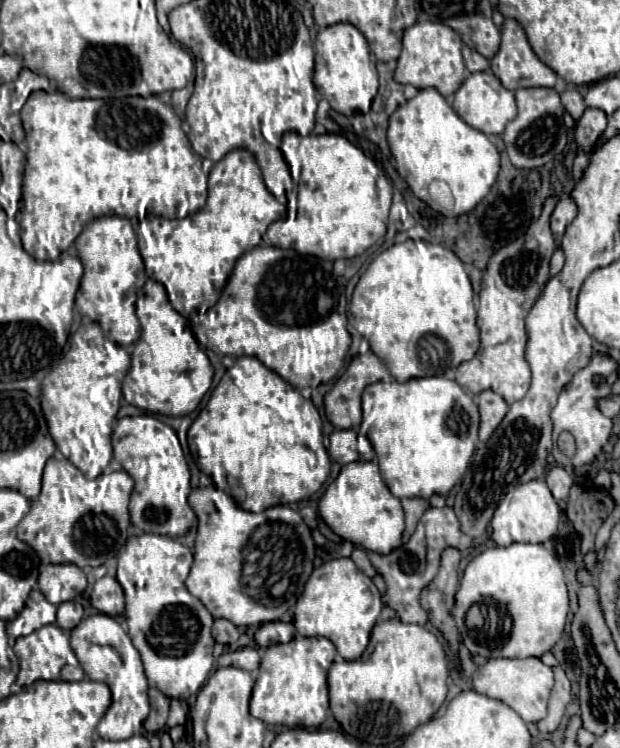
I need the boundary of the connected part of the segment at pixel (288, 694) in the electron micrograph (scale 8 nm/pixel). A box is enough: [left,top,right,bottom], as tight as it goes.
[251,637,335,727]

